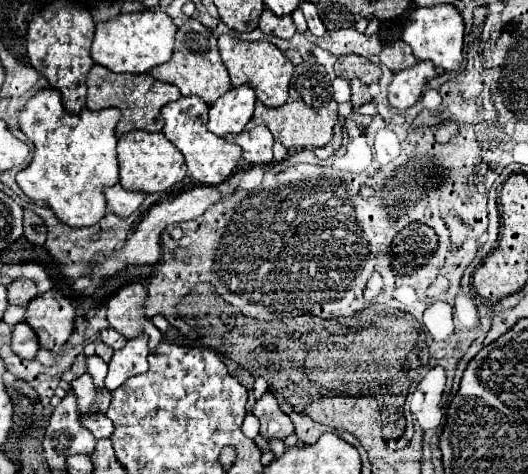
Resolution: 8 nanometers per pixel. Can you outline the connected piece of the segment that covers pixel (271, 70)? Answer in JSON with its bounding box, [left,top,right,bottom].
[218,34,294,108]

